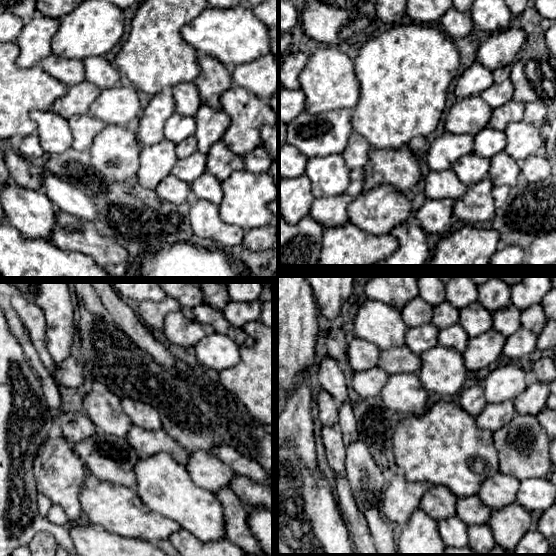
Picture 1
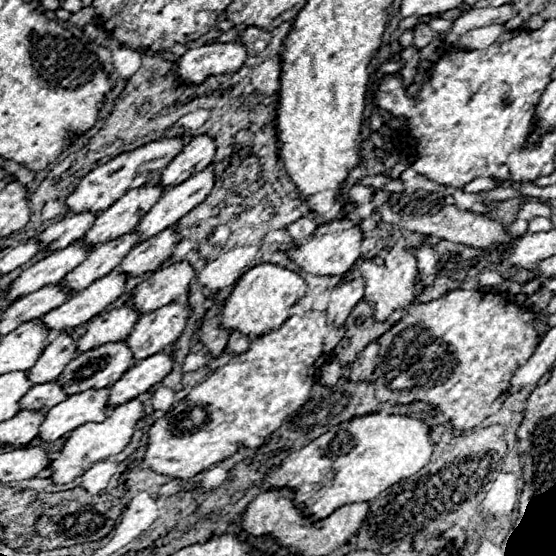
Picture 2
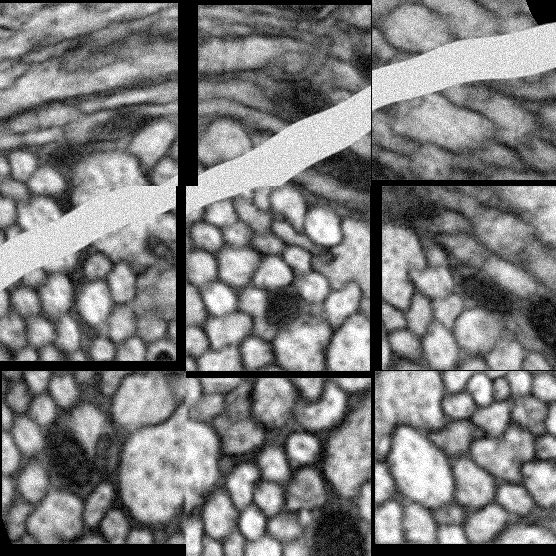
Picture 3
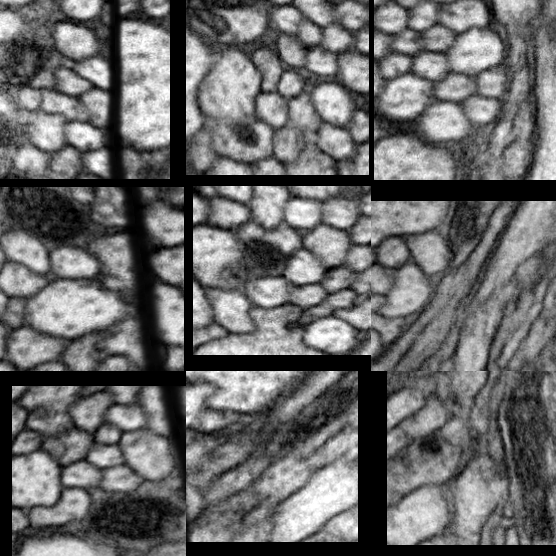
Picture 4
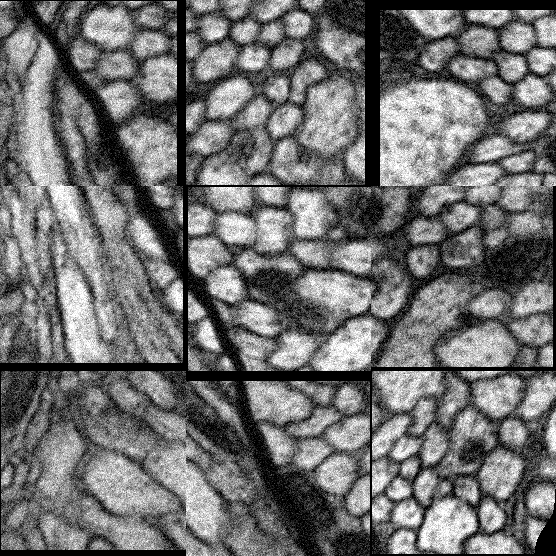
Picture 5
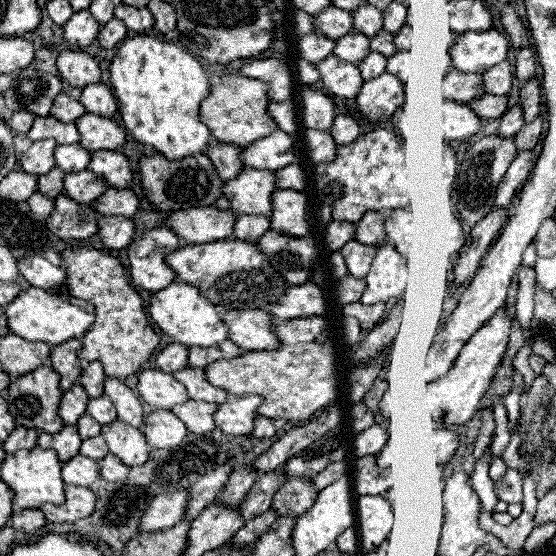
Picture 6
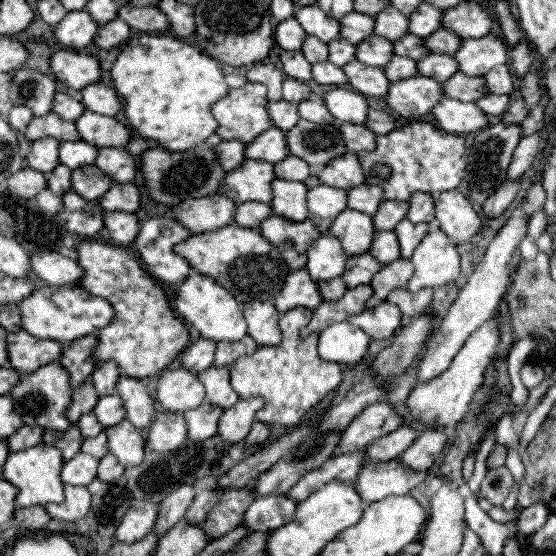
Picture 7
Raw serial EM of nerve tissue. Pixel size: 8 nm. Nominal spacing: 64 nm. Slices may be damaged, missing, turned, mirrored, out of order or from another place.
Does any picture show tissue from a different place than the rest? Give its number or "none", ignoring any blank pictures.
2

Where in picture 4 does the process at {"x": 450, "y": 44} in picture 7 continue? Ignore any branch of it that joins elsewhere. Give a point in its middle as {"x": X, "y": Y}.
{"x": 439, "y": 39}

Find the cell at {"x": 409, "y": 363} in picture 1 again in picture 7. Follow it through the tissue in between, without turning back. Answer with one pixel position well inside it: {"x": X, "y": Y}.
{"x": 467, "y": 89}

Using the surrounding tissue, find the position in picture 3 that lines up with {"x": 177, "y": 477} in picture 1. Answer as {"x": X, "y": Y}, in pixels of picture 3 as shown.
{"x": 414, "y": 127}

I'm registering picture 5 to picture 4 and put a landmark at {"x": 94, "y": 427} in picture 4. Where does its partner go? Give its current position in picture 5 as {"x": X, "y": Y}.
{"x": 423, "y": 462}

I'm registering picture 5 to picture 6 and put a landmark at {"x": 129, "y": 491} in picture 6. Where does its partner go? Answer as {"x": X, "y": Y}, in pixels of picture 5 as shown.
{"x": 357, "y": 542}

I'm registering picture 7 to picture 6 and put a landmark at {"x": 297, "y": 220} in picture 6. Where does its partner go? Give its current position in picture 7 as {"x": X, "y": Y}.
{"x": 293, "y": 206}

